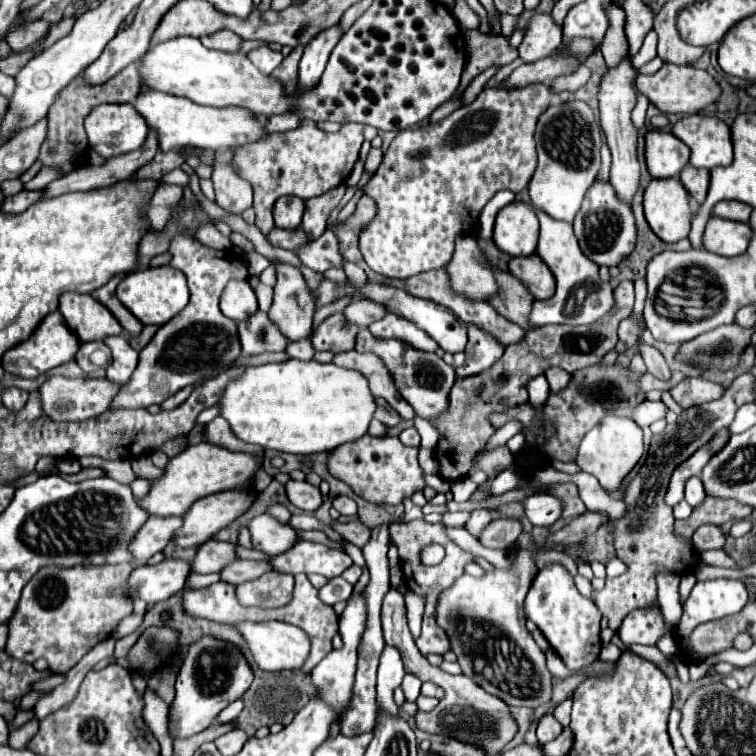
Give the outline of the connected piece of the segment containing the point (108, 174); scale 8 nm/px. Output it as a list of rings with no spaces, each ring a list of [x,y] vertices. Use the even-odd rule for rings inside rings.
[[[148,131],[148,137],[140,149],[120,155],[120,157],[110,157],[100,167],[82,165],[80,169],[52,181],[46,187],[46,197],[58,197],[58,195],[64,195],[70,191],[90,191],[90,189],[114,185],[116,181],[124,181],[124,179],[132,177],[136,169],[150,163],[152,157],[156,155],[156,151],[158,151],[156,133]]]

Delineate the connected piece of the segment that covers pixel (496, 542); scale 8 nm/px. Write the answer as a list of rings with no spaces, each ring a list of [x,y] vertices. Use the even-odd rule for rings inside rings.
[[[496,519],[480,533],[478,541],[490,549],[504,549],[512,545],[520,533],[522,523],[518,519]]]

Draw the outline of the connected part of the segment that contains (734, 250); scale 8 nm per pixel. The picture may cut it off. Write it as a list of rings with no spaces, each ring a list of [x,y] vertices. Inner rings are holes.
[[[712,215],[706,223],[706,229],[702,235],[702,245],[710,253],[734,257],[734,255],[742,255],[746,251],[750,237],[752,237],[752,229],[746,223],[720,219],[720,217]]]

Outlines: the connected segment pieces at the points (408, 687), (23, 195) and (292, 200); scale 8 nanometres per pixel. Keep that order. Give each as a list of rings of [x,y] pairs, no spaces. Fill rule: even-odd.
[[[407,673],[401,683],[406,701],[416,701],[416,697],[420,695],[422,681],[416,676]]]
[[[20,191],[18,195],[4,199],[2,211],[4,213],[22,213],[36,201],[40,201],[40,191]]]
[[[280,197],[274,203],[274,221],[280,229],[300,227],[304,213],[304,201],[300,197]]]

